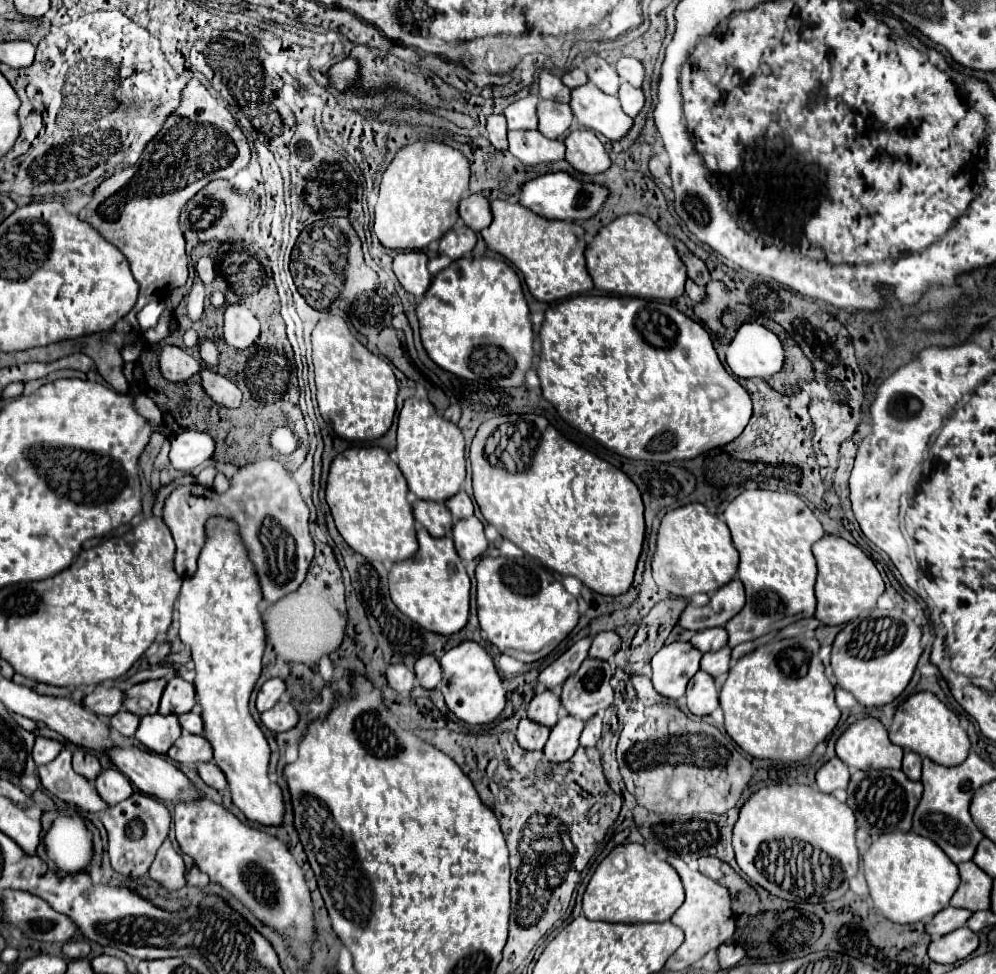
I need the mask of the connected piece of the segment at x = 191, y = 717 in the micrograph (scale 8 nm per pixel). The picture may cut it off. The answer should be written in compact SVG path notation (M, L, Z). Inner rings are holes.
M189 711L189 713L181 715L179 723L181 723L181 729L187 731L187 733L195 733L195 735L203 733L203 721L201 721L199 713L195 713L195 711Z

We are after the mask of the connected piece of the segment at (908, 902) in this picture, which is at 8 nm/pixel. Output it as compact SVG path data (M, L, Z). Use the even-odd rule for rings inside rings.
M885 833L863 855L865 879L873 905L895 923L917 923L945 909L957 891L961 877L957 865L931 839L917 833Z

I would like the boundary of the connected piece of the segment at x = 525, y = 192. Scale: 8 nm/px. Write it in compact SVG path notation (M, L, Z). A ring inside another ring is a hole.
M559 171L559 173L539 175L539 177L523 183L521 191L519 191L519 203L547 219L579 221L579 219L593 217L605 203L607 195L609 195L609 191L605 187L595 185L595 183L581 183L581 181L573 179L569 173Z

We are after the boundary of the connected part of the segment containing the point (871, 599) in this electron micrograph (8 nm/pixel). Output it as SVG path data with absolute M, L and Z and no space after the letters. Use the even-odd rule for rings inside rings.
M825 535L813 545L813 555L817 561L817 611L815 617L823 625L841 625L853 621L861 611L875 607L879 595L885 591L885 583L875 567L875 563L857 547L837 535Z

